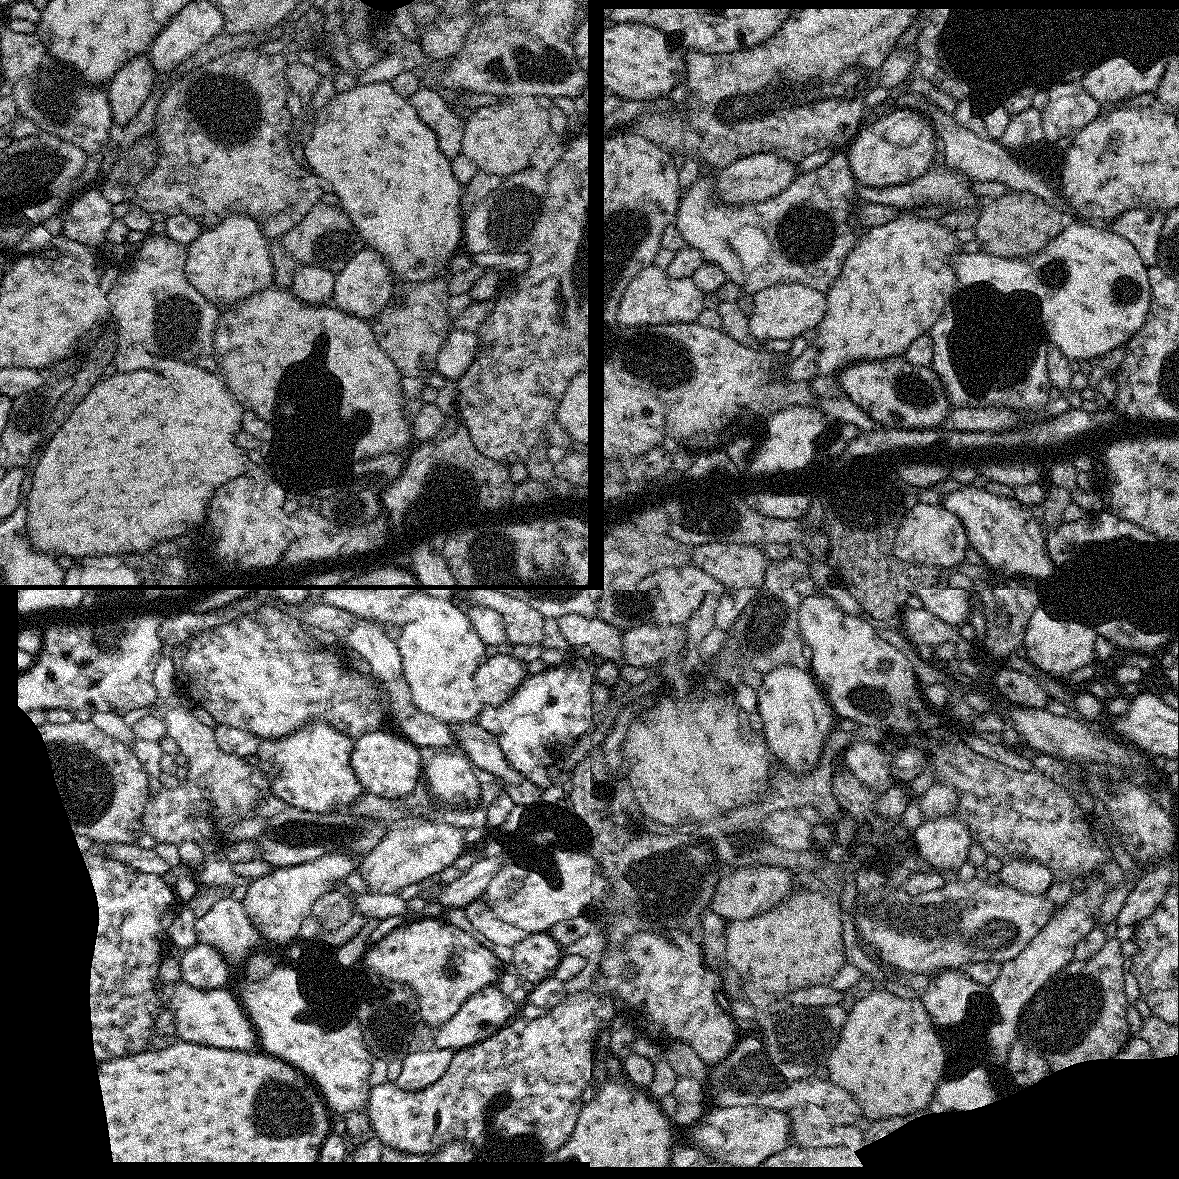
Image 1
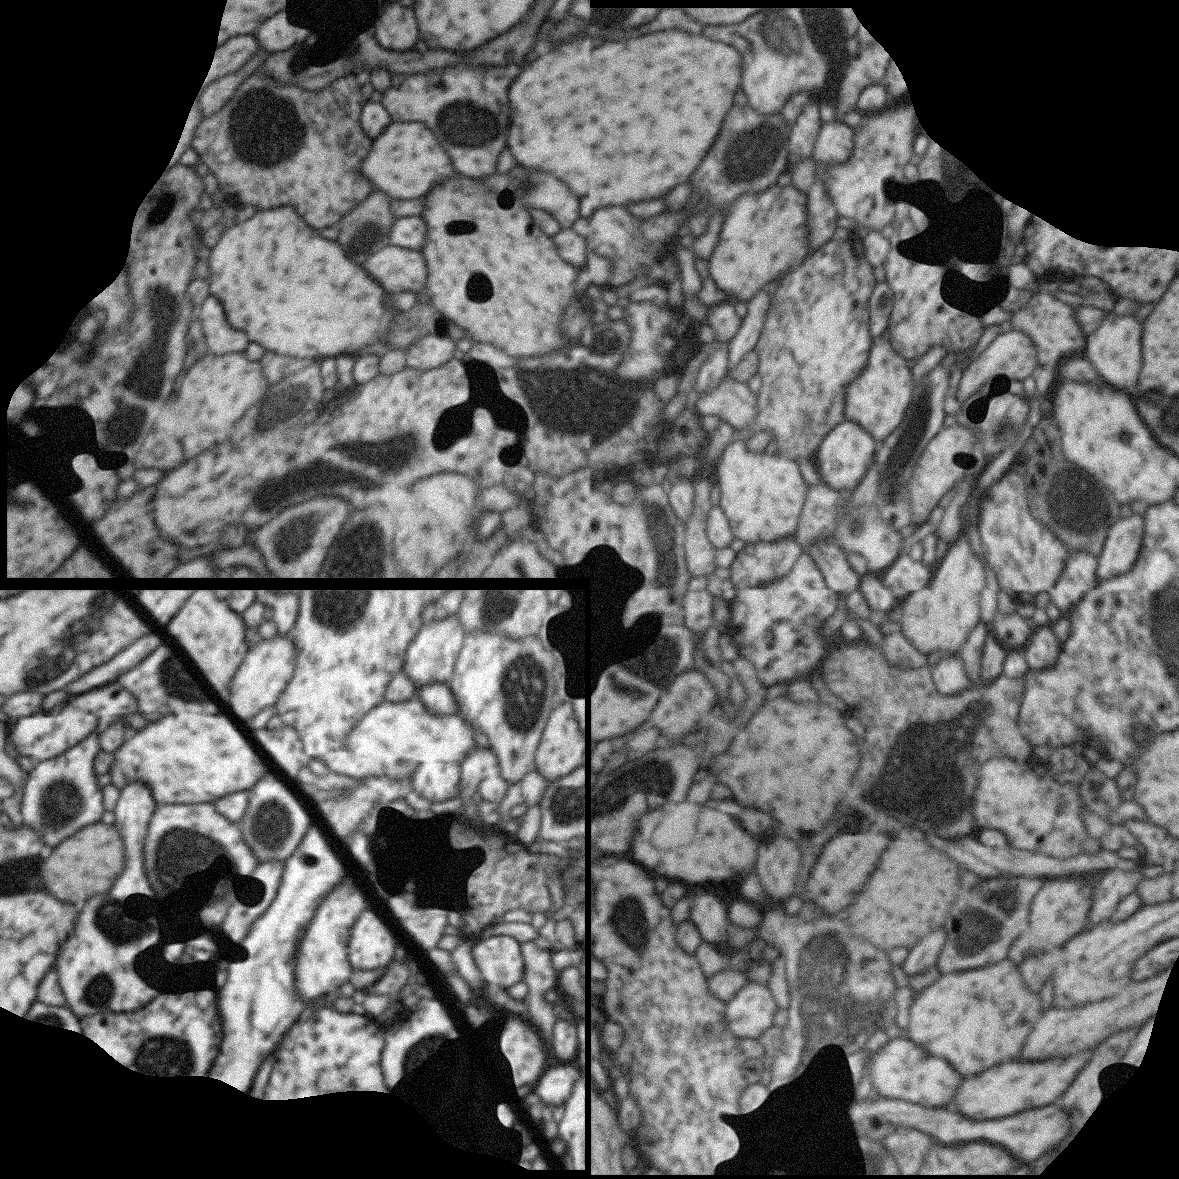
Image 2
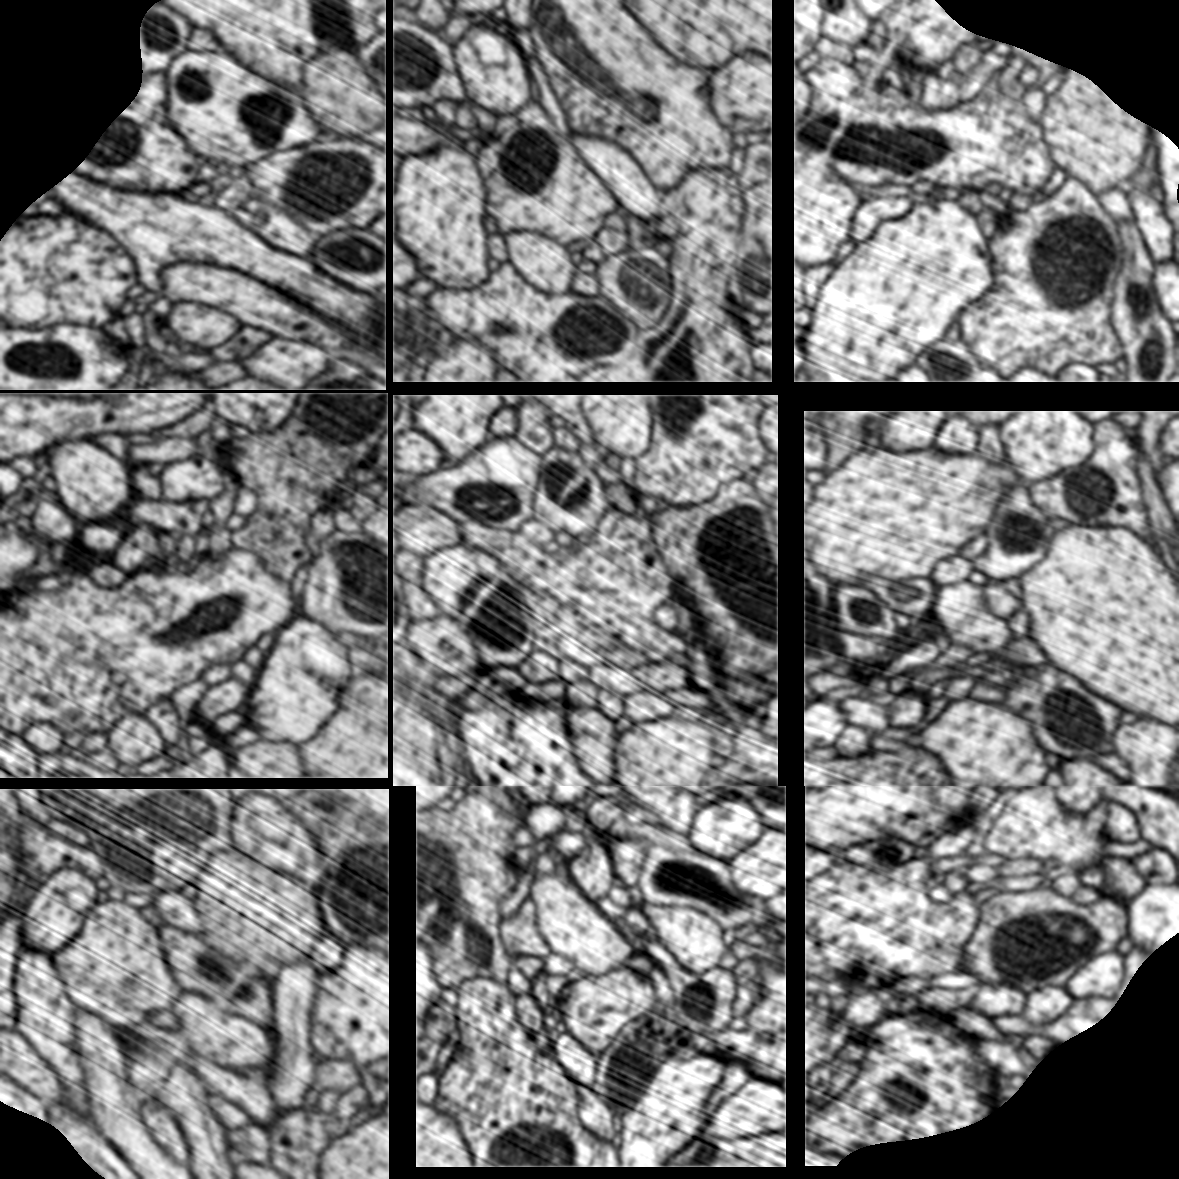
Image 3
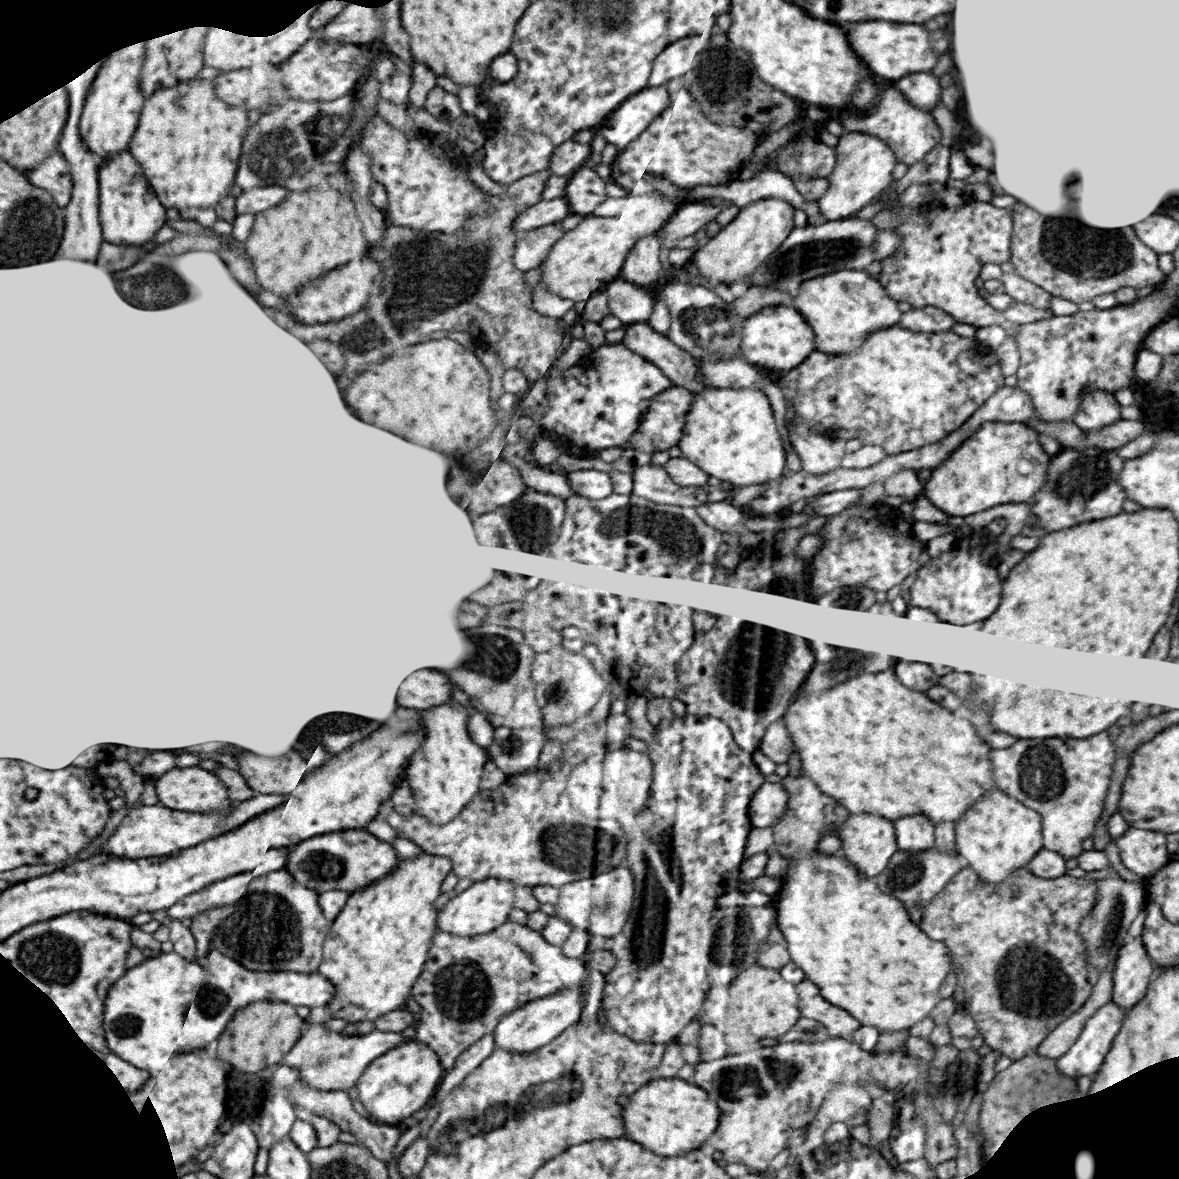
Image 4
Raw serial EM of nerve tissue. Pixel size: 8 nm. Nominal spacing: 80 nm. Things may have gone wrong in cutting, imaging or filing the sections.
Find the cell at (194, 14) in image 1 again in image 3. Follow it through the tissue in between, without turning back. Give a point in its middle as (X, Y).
(1153, 221)

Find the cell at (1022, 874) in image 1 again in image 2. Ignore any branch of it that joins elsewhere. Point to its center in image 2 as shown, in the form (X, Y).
(755, 1100)

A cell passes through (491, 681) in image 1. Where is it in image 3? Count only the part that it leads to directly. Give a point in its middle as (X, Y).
(595, 736)

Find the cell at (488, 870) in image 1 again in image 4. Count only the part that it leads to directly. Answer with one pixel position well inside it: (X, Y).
(689, 219)

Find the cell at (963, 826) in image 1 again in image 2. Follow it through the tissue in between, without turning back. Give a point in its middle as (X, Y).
(751, 1012)

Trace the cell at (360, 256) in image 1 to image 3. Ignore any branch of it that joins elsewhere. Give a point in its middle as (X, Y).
(915, 427)

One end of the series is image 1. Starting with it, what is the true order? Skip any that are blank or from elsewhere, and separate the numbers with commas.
1, 4, 2, 3

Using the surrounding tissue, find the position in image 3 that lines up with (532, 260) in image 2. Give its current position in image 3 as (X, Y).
(928, 539)

